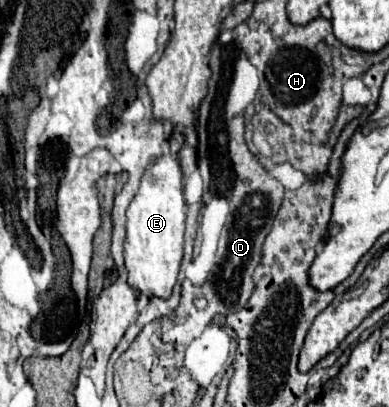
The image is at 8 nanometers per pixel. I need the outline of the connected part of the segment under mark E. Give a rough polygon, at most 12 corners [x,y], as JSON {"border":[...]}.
{"border":[[163,153],[127,209],[125,267],[139,295],[169,299],[187,203]]}

